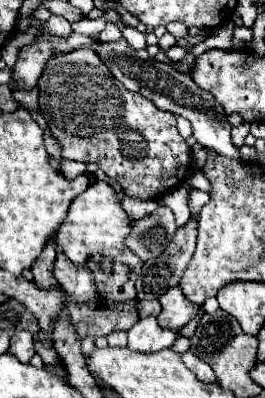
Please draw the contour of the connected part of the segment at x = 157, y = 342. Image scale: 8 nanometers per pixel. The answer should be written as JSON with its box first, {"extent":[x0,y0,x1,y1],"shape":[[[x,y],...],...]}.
{"extent":[128,316,178,352],"shape":[[[154,316],[138,320],[130,330],[128,330],[128,346],[134,352],[160,352],[164,348],[170,348],[178,334],[174,330],[160,328]]]}

